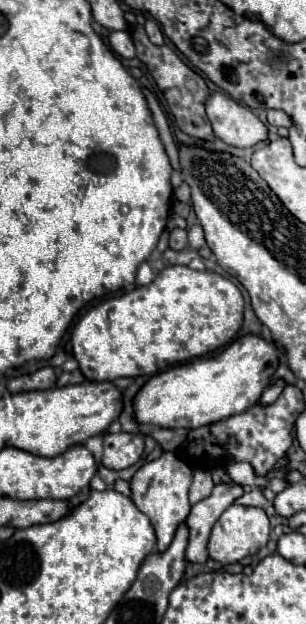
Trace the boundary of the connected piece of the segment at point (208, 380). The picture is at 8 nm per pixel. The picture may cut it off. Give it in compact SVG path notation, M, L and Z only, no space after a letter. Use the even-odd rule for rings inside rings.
M245 335L235 339L225 351L211 357L193 359L181 365L175 365L155 377L151 377L133 397L133 413L137 423L141 425L159 425L163 429L197 429L203 425L211 425L217 421L223 421L231 415L243 413L251 405L255 405L261 399L263 389L271 383L271 375L281 359L281 351L267 343L263 337L257 335Z

